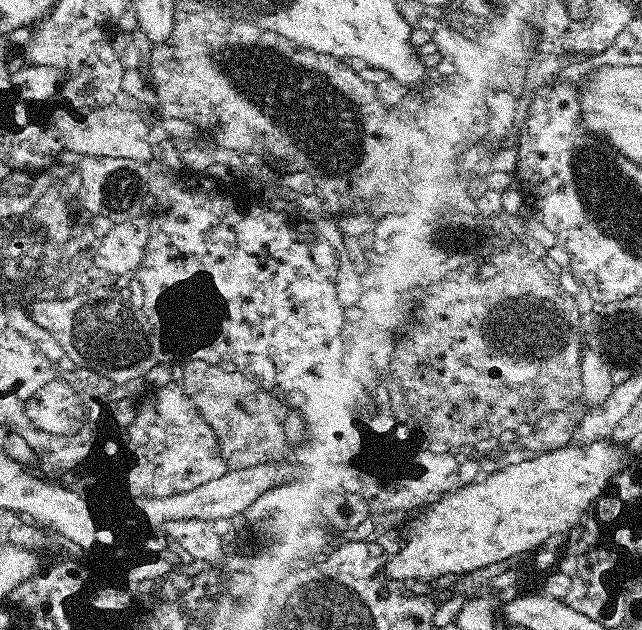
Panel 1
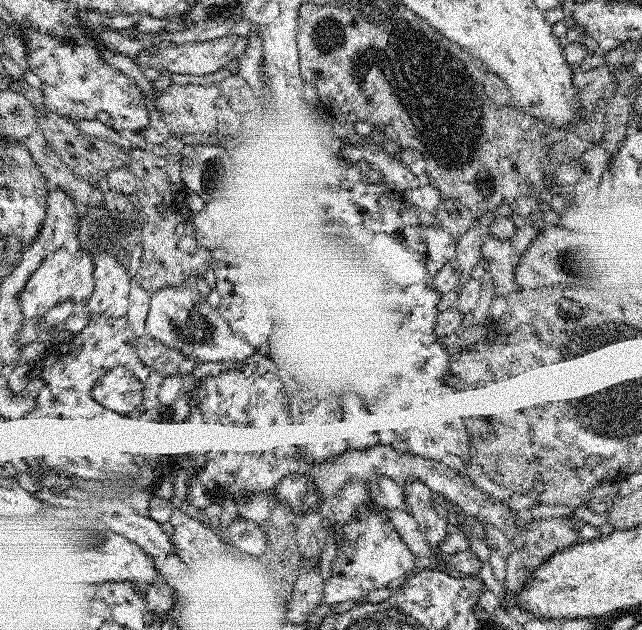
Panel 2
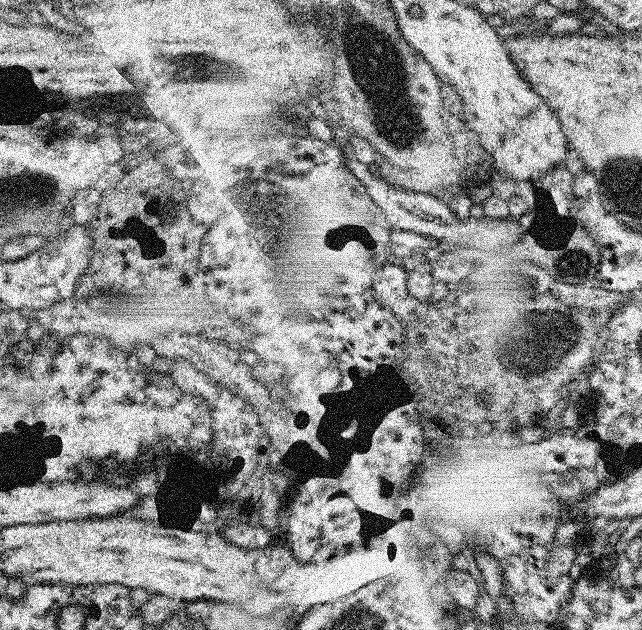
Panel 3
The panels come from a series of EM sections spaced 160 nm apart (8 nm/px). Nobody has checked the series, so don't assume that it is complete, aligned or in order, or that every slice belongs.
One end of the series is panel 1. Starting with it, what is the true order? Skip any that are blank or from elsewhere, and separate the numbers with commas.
1, 2, 3

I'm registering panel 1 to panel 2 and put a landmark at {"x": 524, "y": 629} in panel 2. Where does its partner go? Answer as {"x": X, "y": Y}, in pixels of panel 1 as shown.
{"x": 478, "y": 569}

